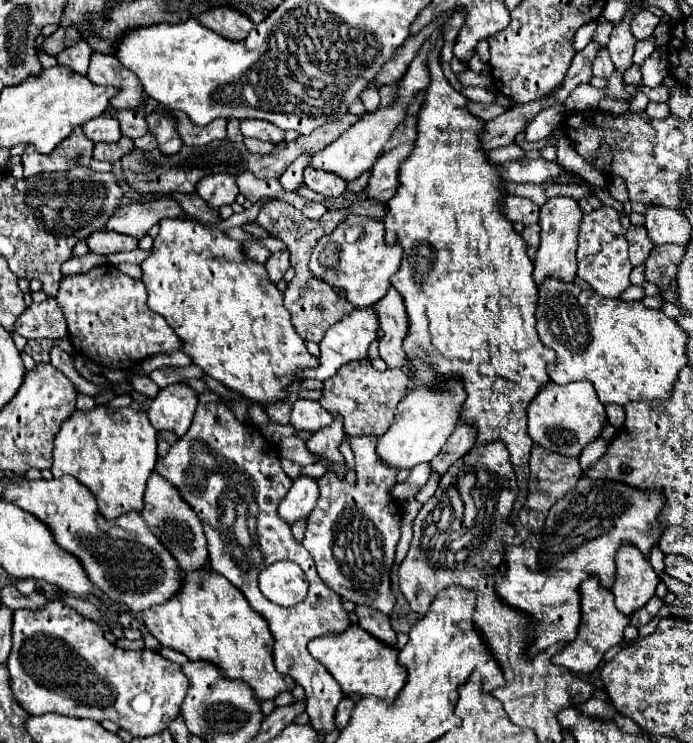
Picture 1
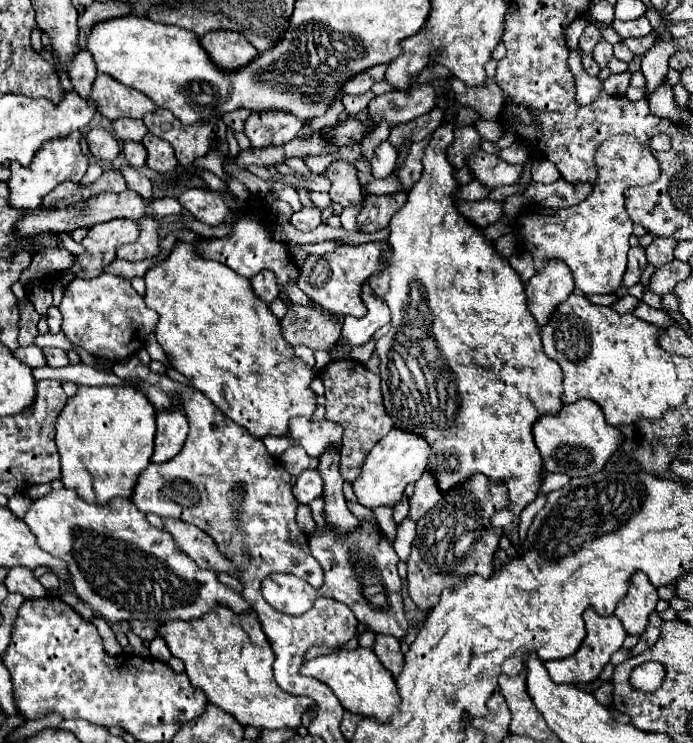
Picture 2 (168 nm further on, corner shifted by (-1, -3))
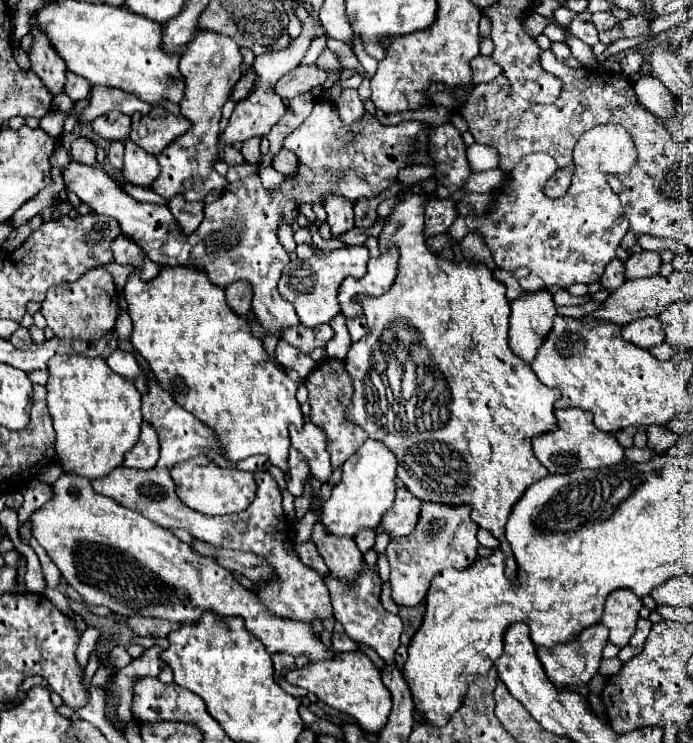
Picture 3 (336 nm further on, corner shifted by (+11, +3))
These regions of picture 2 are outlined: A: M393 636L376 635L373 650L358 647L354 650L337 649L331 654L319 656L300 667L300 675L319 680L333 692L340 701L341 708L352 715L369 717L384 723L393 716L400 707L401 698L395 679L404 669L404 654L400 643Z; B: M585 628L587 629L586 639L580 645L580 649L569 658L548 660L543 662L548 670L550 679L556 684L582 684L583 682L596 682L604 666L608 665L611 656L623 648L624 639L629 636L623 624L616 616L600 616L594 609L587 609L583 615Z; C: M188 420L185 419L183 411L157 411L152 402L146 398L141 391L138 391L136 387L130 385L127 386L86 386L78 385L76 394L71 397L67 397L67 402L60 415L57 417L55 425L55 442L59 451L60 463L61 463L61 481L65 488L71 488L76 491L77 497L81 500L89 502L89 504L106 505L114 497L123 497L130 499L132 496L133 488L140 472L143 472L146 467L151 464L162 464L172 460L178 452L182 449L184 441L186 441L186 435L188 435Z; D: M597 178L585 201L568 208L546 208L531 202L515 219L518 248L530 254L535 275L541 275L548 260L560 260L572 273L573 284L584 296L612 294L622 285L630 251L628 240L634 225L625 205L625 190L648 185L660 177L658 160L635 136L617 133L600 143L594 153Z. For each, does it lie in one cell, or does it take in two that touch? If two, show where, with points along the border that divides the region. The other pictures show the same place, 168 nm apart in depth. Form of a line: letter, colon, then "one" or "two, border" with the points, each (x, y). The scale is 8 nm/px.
A: two, border (373, 650), (379, 661), (395, 678)
B: one
C: two, border (157, 411), (155, 414), (156, 428), (153, 438), (153, 451), (150, 457), (151, 462)
D: one

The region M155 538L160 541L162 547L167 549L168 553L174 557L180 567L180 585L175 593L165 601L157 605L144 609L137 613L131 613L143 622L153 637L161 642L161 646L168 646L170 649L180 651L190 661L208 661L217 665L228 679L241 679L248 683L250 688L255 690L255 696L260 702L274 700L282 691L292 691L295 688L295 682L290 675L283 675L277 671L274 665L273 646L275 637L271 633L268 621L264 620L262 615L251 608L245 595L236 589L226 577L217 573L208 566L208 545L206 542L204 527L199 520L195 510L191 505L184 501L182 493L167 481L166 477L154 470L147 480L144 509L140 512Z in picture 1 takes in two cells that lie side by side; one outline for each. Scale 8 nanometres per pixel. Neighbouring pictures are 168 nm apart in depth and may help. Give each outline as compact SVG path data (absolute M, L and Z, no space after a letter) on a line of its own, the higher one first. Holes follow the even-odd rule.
M154 470L147 480L144 509L140 515L162 547L177 561L180 569L192 571L208 566L208 545L198 515L191 505L184 501L179 489L159 474L158 470Z
M210 566L192 571L180 569L180 585L175 593L149 609L131 614L132 617L143 622L148 633L156 637L161 642L161 646L168 646L170 649L180 651L190 661L203 660L217 665L228 679L241 679L248 683L248 686L255 690L255 696L260 702L274 700L282 691L291 692L295 688L296 684L292 677L279 673L275 668L273 658L275 637L271 633L268 621L251 608L245 595L239 592L235 585L232 585L226 577L211 569Z

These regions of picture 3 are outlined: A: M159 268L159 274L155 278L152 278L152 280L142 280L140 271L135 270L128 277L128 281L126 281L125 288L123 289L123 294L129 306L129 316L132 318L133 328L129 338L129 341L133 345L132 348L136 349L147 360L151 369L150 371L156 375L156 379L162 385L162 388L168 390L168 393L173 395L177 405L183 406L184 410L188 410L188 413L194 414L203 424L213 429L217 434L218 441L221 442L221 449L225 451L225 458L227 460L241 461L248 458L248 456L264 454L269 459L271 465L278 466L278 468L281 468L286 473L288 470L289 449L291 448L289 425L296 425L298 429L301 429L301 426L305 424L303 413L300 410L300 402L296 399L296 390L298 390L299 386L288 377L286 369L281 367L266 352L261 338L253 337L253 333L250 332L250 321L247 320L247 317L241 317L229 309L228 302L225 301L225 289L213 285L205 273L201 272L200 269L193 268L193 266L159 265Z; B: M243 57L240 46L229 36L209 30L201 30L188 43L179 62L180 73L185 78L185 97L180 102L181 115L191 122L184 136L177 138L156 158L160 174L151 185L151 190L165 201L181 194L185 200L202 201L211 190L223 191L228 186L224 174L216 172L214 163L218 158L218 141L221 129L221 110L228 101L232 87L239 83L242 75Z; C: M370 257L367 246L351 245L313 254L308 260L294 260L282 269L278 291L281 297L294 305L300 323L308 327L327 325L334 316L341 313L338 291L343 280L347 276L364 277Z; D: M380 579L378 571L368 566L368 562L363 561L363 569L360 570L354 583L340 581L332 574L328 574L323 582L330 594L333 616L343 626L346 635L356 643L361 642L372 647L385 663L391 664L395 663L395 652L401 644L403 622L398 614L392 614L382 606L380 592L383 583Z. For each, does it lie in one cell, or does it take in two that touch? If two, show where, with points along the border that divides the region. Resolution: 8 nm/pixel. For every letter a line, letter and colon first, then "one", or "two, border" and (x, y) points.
A: one
B: one
C: one
D: one

